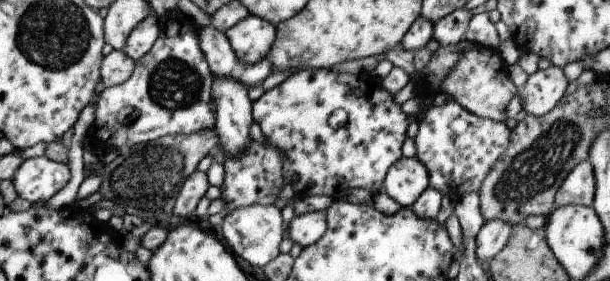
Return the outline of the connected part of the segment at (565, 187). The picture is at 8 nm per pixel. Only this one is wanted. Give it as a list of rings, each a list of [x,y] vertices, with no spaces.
[[[588,161],[579,163],[562,181],[554,196],[554,208],[568,204],[591,206],[594,199],[594,174]]]

